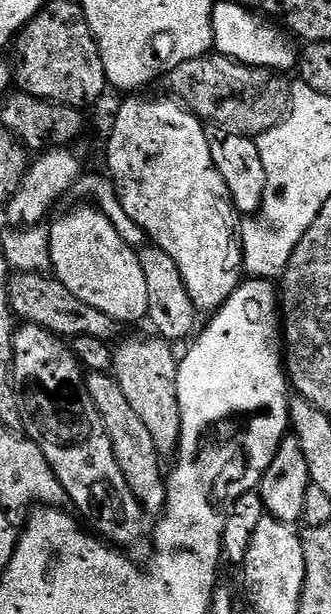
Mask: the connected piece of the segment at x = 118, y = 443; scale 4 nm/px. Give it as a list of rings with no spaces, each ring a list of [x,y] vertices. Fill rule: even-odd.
[[[91,373],[87,377],[87,390],[93,403],[97,403],[97,411],[101,411],[101,419],[113,443],[113,455],[117,455],[117,467],[121,467],[125,483],[129,483],[133,495],[144,510],[162,510],[167,499],[165,469],[159,466],[161,456],[153,443],[153,435],[149,435],[145,423],[141,423],[137,411],[133,411],[129,404],[129,399],[125,399],[125,391],[121,391],[111,373]]]

